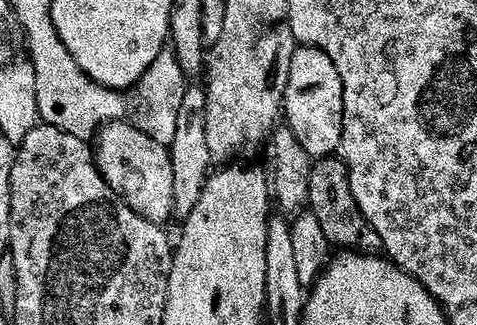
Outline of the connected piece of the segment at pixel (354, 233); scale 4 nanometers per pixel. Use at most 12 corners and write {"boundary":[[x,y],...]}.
{"boundary":[[314,160],[309,211],[338,250],[383,251],[345,160]]}

